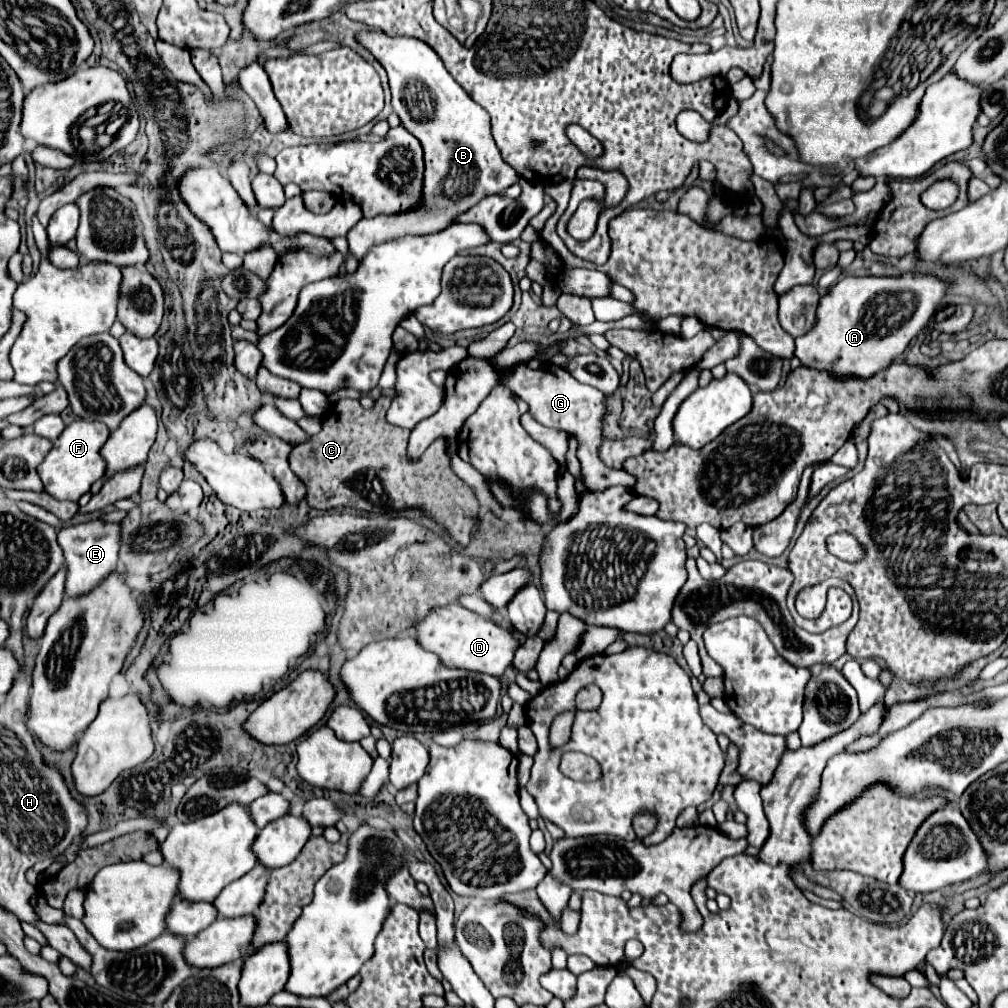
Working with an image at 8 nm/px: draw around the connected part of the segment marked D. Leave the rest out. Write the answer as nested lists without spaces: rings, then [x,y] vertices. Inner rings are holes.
[[[457,603],[449,607],[439,607],[429,613],[421,623],[417,623],[415,639],[425,647],[427,651],[433,651],[439,655],[441,663],[447,663],[447,667],[461,667],[467,671],[487,673],[501,677],[505,669],[511,665],[513,655],[521,641],[513,635],[513,631],[499,627],[491,619],[485,619]]]

